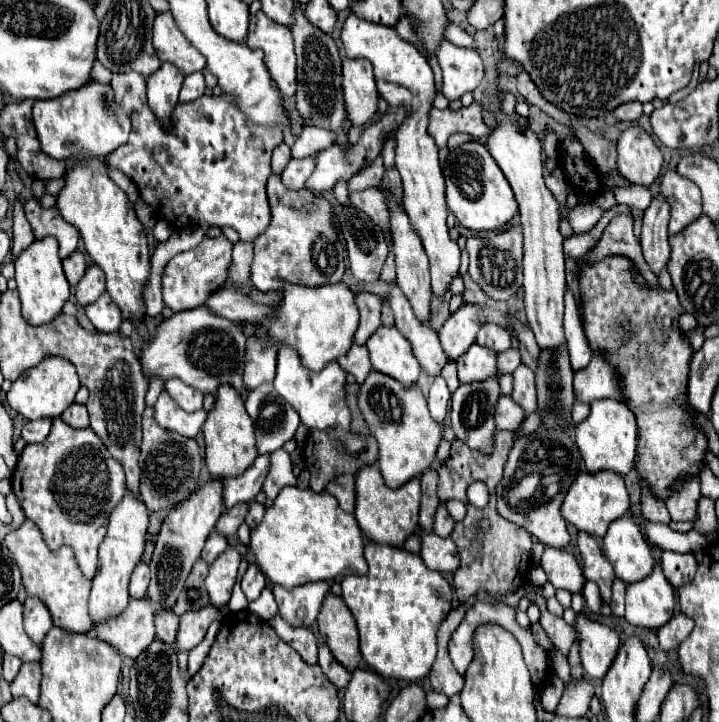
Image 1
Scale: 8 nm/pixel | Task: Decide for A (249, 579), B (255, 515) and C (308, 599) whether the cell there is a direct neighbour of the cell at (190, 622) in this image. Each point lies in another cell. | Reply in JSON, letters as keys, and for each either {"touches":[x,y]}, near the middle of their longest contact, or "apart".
{"A":"apart","B":"apart","C":"apart"}

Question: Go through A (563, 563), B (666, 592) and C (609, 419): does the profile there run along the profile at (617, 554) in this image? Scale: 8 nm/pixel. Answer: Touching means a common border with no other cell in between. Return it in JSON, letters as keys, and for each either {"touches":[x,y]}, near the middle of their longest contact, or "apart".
{"A":"apart","B":{"touches":[643,578]},"C":"apart"}

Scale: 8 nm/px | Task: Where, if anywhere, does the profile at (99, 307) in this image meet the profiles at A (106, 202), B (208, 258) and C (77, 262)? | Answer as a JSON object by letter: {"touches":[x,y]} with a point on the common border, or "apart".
{"A":{"touches":[115,304]},"B":"apart","C":"apart"}

